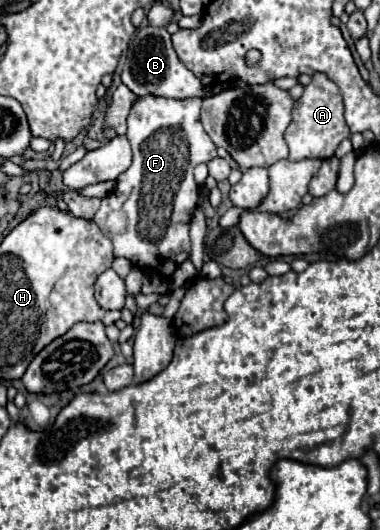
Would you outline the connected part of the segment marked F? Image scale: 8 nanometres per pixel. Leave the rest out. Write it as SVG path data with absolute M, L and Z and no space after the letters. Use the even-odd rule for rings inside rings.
M140 97L134 103L126 131L134 161L118 177L116 189L102 199L102 207L92 219L112 241L114 257L124 257L134 267L158 273L164 279L170 279L174 269L186 261L190 253L188 227L198 205L194 167L216 157L216 145L200 121L200 105L200 97ZM112 211L124 211L128 217L124 233L108 231L106 217Z

